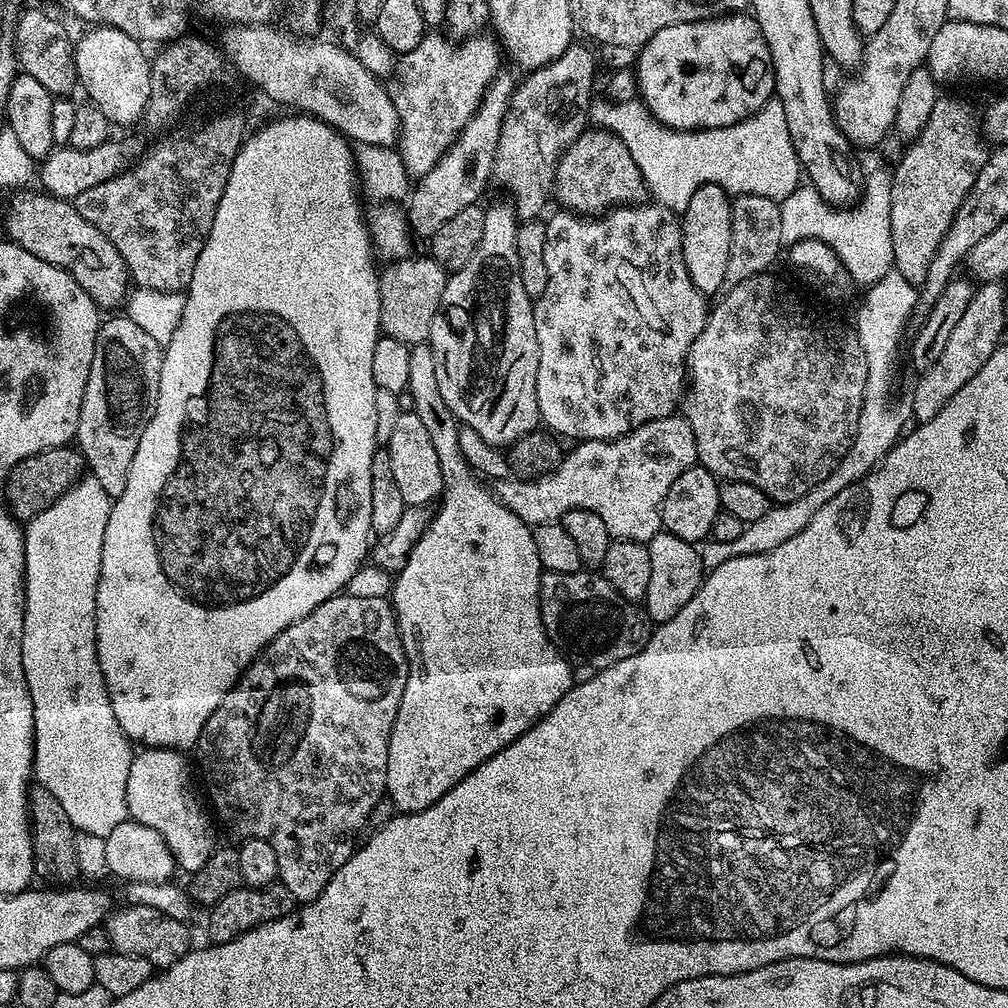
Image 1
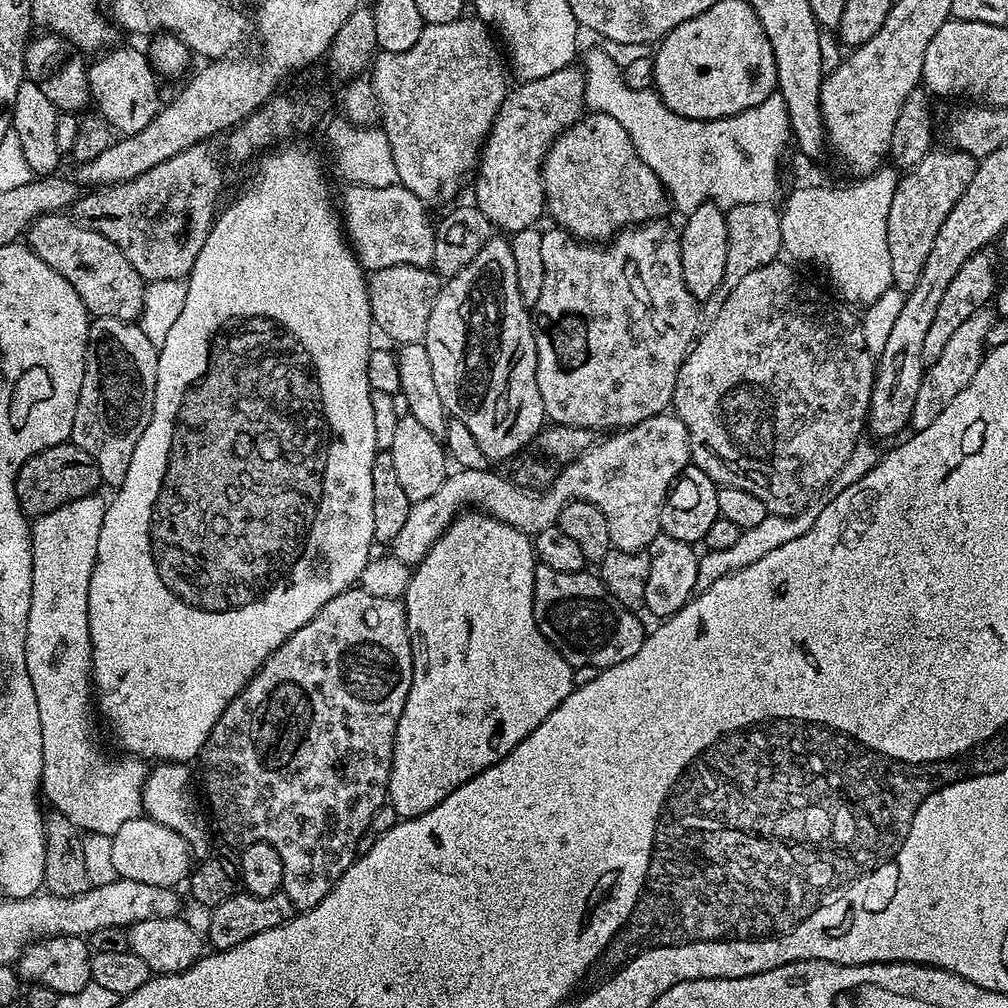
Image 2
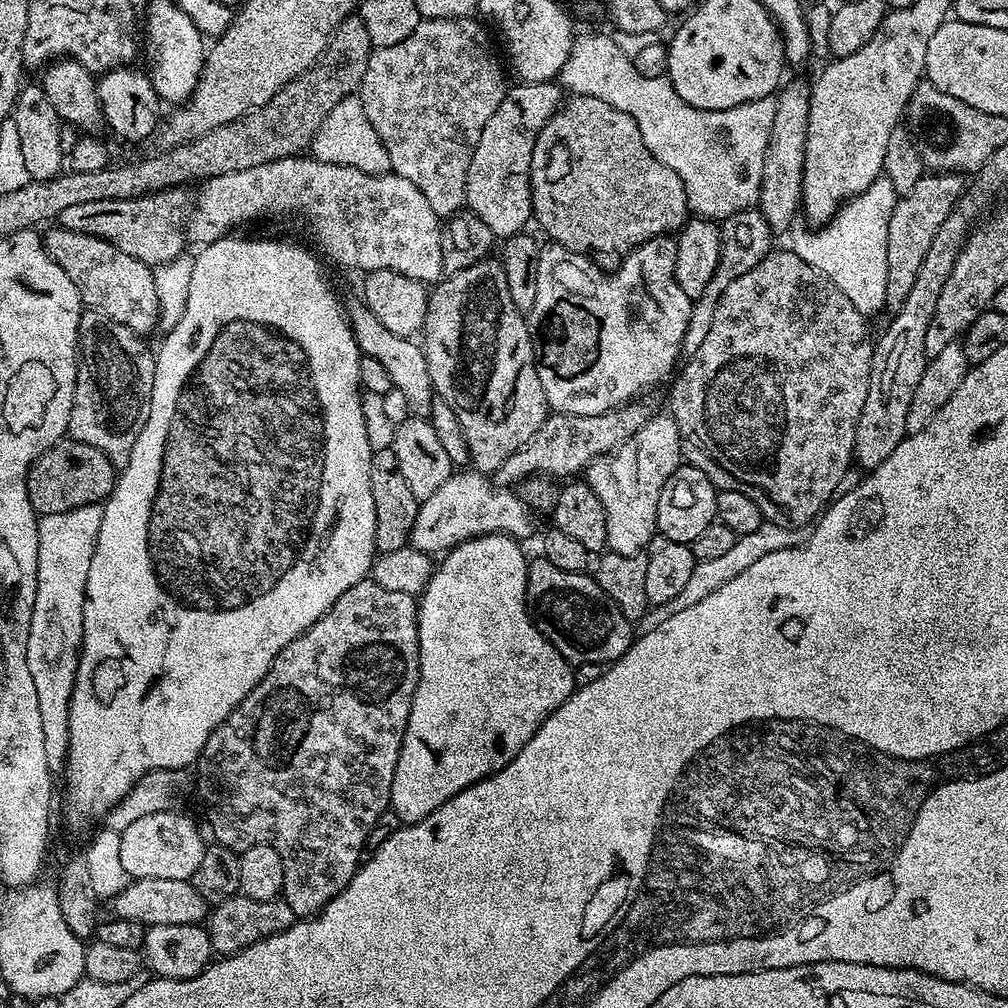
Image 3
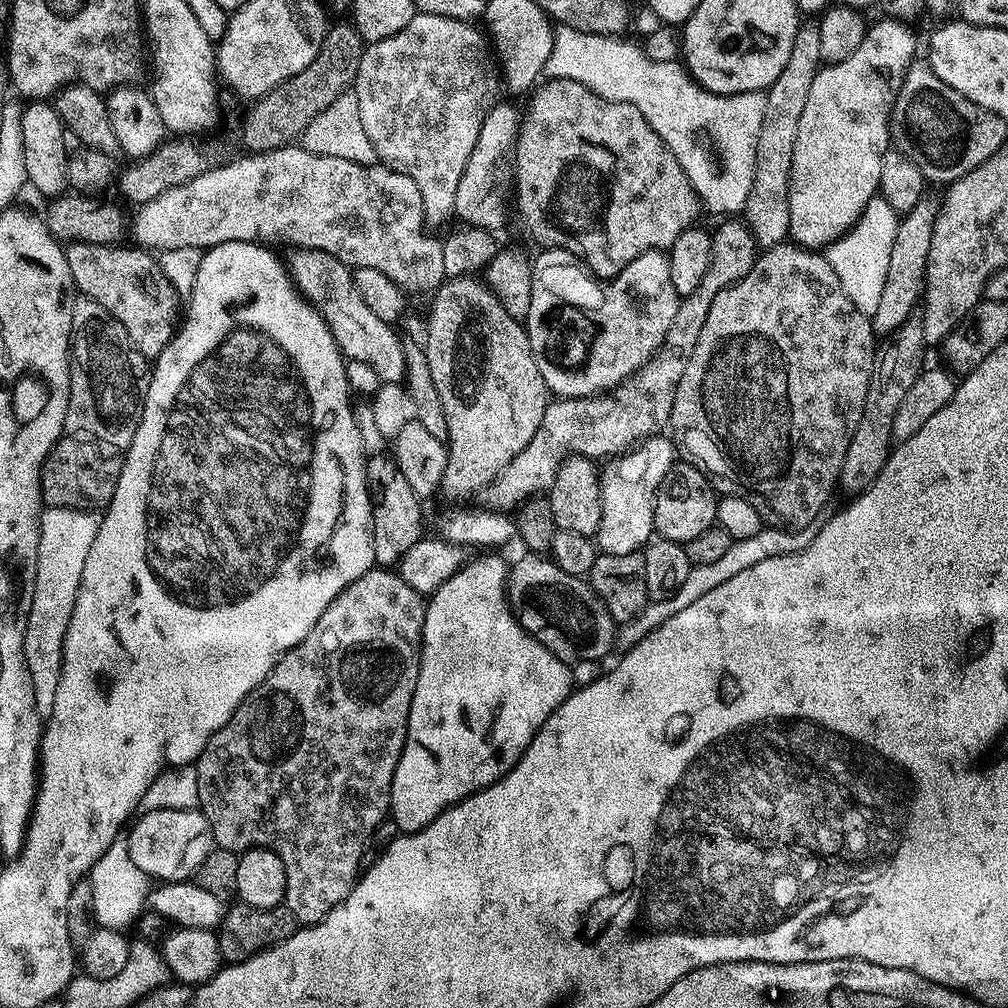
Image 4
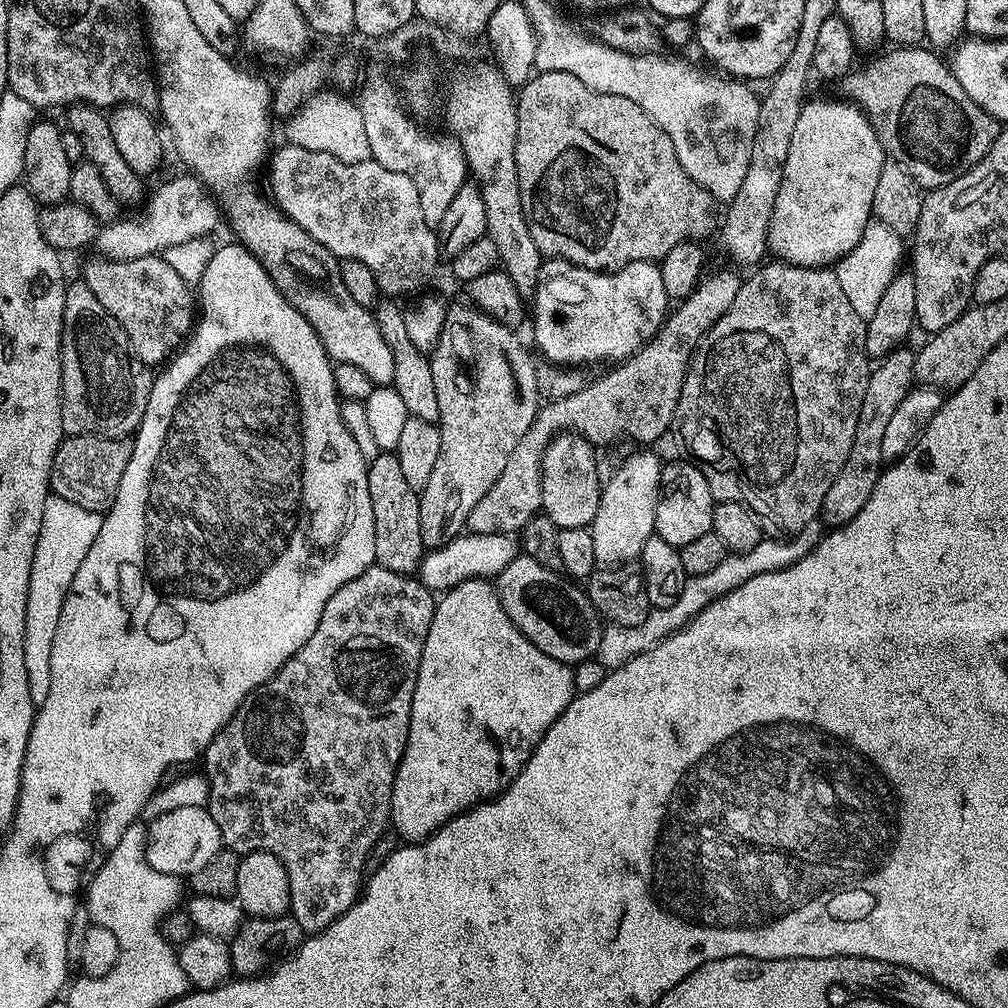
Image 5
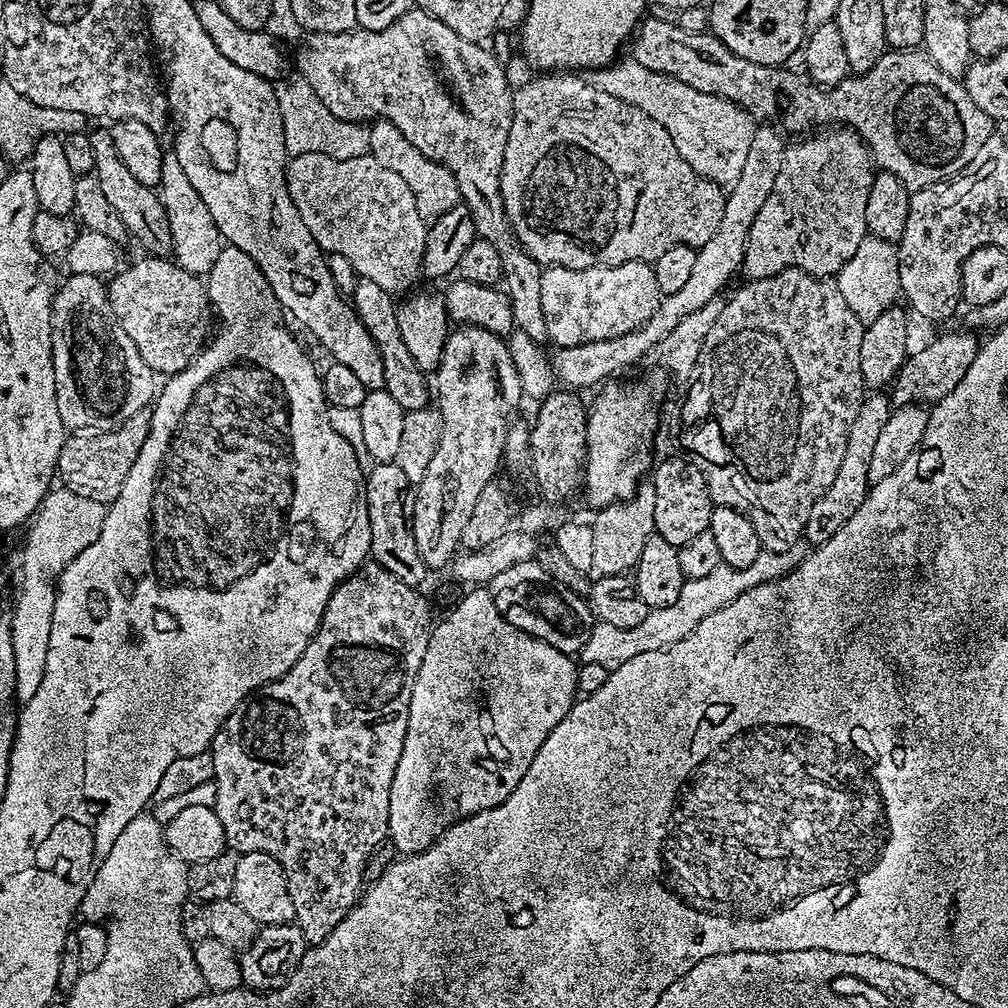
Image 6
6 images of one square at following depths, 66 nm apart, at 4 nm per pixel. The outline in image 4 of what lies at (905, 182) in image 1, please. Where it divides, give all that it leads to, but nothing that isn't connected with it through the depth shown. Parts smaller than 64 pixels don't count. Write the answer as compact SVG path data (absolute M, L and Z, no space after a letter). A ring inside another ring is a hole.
M923 198L914 206L914 210L899 217L894 246L890 246L890 267L886 270L886 282L882 285L882 299L878 302L878 310L874 310L870 317L877 333L890 334L894 329L901 328L913 315L915 306L917 309L924 290L930 238L934 234L934 222L939 213L940 206L935 199L932 201L930 198Z

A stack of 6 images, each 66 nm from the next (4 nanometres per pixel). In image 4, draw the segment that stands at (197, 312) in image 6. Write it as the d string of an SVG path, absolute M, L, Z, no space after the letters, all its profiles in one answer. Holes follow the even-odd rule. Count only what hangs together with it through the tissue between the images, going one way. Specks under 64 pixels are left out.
M72 242L67 245L64 257L70 266L72 283L75 291L81 297L98 302L102 310L106 310L122 326L128 335L129 345L143 356L155 358L160 351L172 341L178 327L178 312L176 316L176 300L178 294L170 286L170 282L162 274L159 263L152 260L147 251L139 246L120 248L116 244L91 244L90 242Z

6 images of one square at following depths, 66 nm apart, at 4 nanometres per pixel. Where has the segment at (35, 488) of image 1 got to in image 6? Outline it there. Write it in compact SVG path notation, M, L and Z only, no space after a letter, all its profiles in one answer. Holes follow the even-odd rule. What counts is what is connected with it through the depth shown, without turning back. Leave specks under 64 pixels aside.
M143 411L109 432L76 434L65 439L56 463L59 483L74 494L82 494L82 498L94 498L94 502L102 502L106 506L111 504L118 498L120 488L126 482L126 474L130 474L130 466L134 466L148 438L151 421L151 415Z

